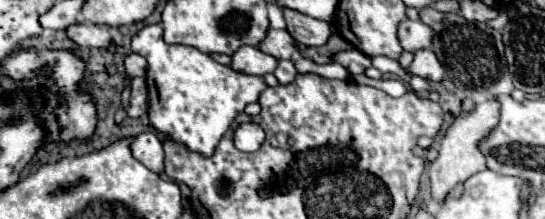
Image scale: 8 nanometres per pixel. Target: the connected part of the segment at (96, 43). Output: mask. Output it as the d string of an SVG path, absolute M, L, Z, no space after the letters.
M79 23L65 29L67 37L75 41L79 47L107 47L111 43L111 35L107 29L95 23Z

